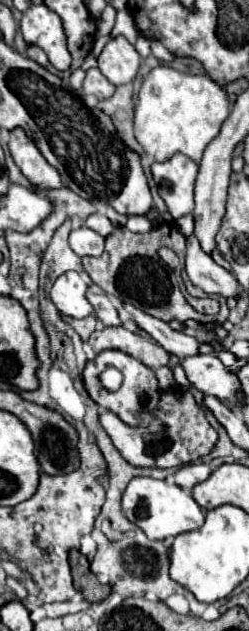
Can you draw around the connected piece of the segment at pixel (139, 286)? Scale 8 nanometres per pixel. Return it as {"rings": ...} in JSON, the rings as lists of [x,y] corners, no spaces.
{"rings":[[[172,221],[156,223],[150,233],[132,233],[126,227],[116,227],[106,237],[104,253],[100,257],[84,257],[82,265],[84,265],[84,271],[90,275],[92,283],[98,285],[106,295],[134,303],[144,313],[148,313],[156,319],[162,319],[166,323],[172,319],[176,319],[180,323],[184,323],[186,319],[194,319],[194,321],[202,321],[202,323],[226,321],[228,307],[224,307],[224,305],[218,315],[200,315],[188,305],[180,287],[176,283],[172,283],[168,265],[158,255],[160,247],[164,247],[164,245],[168,245],[168,249],[172,249],[176,255],[180,255],[184,259],[186,239],[178,231],[176,223],[172,223]]]}

